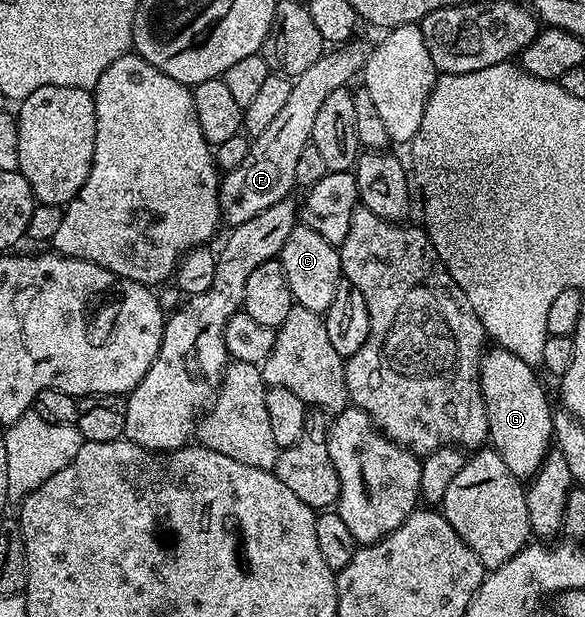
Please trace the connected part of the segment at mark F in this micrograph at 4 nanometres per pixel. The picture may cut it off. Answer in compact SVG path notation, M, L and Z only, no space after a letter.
M358 39L323 51L320 59L312 62L304 74L293 77L292 94L288 94L288 103L280 109L280 115L264 129L264 134L250 140L248 158L244 158L236 170L221 177L218 205L227 225L248 222L248 218L256 218L260 210L268 210L268 206L287 199L293 193L290 191L295 191L296 162L304 146L312 143L310 135L312 126L316 126L316 110L320 110L332 90L346 88L349 80L357 77L368 62L371 45Z

